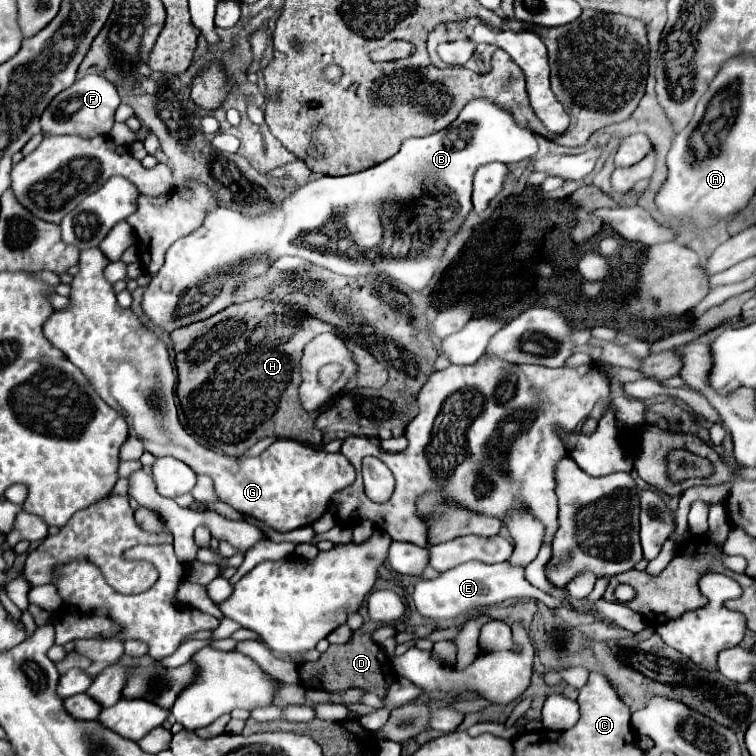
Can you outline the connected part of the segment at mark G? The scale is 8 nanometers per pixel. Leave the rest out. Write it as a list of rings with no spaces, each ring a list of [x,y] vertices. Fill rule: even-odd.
[[[100,248],[82,250],[80,262],[78,262],[80,270],[72,280],[70,306],[66,306],[62,310],[54,310],[52,316],[44,322],[42,330],[44,330],[44,336],[48,338],[48,342],[54,348],[62,350],[66,354],[66,358],[70,362],[74,362],[74,366],[78,366],[82,370],[82,374],[90,380],[90,384],[98,392],[98,396],[126,418],[132,436],[136,436],[144,442],[150,442],[150,444],[144,444],[144,448],[148,452],[152,452],[154,456],[172,456],[172,458],[188,464],[196,474],[210,476],[214,482],[214,492],[216,492],[218,500],[234,506],[240,514],[254,516],[254,518],[266,522],[268,526],[272,526],[278,532],[290,532],[296,528],[314,524],[328,510],[334,492],[338,492],[354,482],[354,466],[340,452],[328,454],[328,452],[316,450],[312,446],[304,446],[302,442],[286,440],[286,438],[272,442],[260,456],[244,458],[244,460],[238,460],[238,458],[232,458],[226,454],[218,454],[218,452],[202,446],[200,442],[196,442],[178,420],[178,406],[176,406],[176,394],[174,394],[176,370],[174,370],[174,364],[170,362],[168,344],[164,340],[160,340],[152,330],[148,330],[132,310],[124,310],[118,306],[112,284],[104,278],[104,268],[108,264],[110,262],[106,260],[106,256],[102,254]]]

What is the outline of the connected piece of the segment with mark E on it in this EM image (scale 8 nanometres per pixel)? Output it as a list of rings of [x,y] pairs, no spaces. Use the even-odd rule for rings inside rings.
[[[466,562],[462,566],[456,566],[454,570],[442,572],[440,576],[432,580],[418,580],[414,586],[414,604],[416,610],[430,620],[450,620],[460,614],[480,610],[490,604],[504,602],[508,598],[534,598],[542,600],[551,609],[565,607],[564,604],[554,596],[548,596],[540,588],[532,586],[524,578],[524,568],[514,568],[508,562],[502,564],[484,564],[484,562]]]

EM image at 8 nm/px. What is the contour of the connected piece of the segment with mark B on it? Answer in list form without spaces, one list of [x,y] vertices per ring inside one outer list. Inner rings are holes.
[[[478,98],[470,100],[450,128],[424,136],[408,138],[400,152],[382,164],[366,168],[358,174],[348,176],[320,176],[290,192],[280,206],[272,210],[248,216],[232,208],[216,208],[210,212],[200,228],[178,240],[168,252],[166,262],[156,276],[152,276],[142,308],[148,318],[166,334],[176,328],[188,326],[198,320],[206,320],[212,314],[224,310],[234,302],[236,288],[246,280],[258,278],[268,272],[270,264],[280,256],[300,256],[312,264],[344,276],[368,276],[382,274],[390,280],[398,280],[412,290],[428,286],[436,274],[450,236],[460,230],[466,216],[472,210],[472,178],[474,172],[488,162],[520,162],[531,159],[538,151],[532,132],[518,126],[514,116],[494,104],[492,100]],[[342,240],[350,240],[354,246],[338,246]]]

